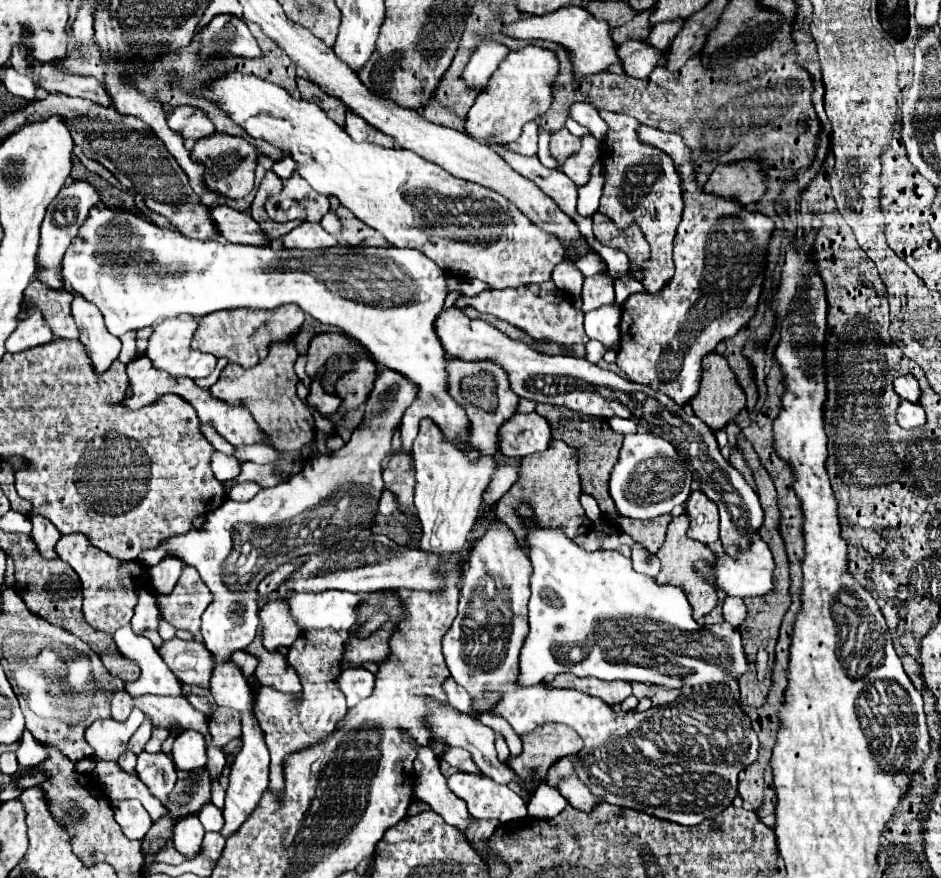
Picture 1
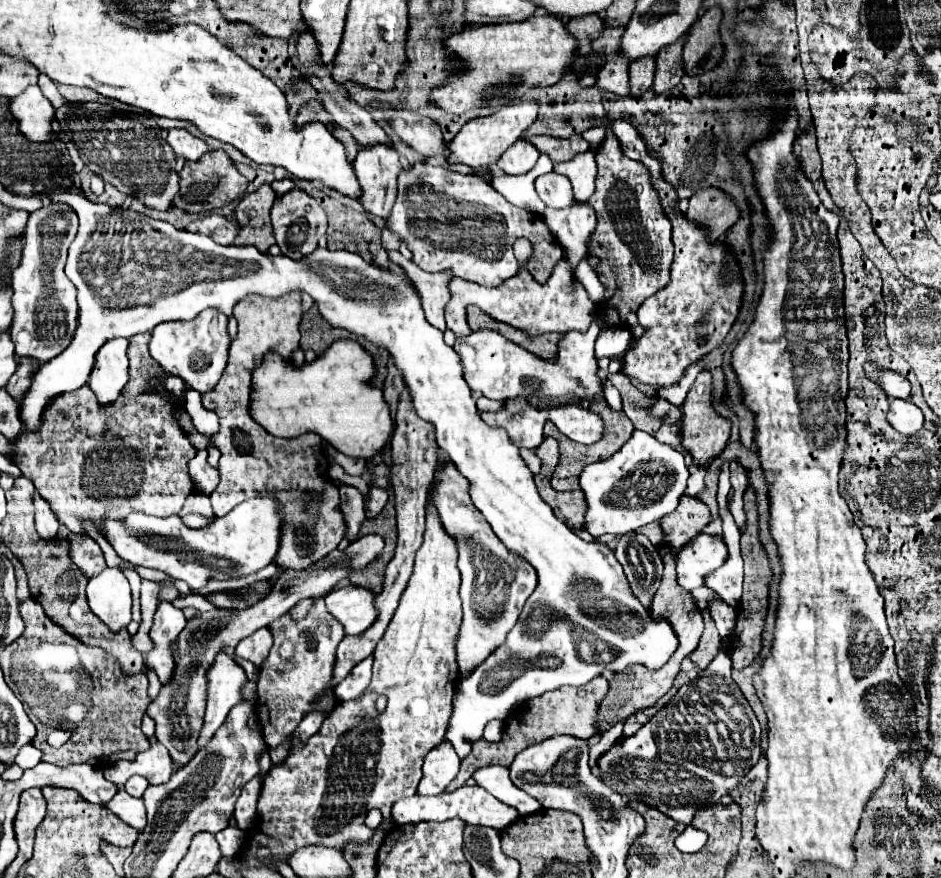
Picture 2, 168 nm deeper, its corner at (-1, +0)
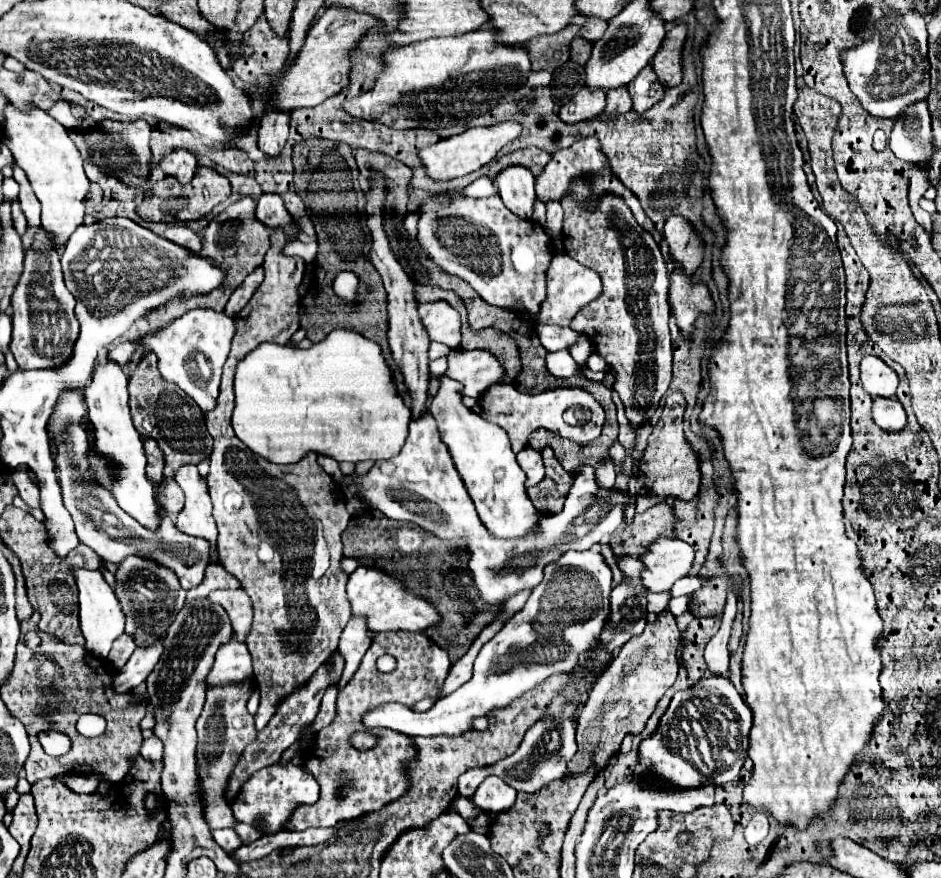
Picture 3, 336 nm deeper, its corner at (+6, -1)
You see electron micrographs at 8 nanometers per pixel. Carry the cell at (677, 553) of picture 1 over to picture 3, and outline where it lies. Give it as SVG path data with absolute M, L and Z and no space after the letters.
M665 609L657 615L655 623L645 625L641 635L631 637L631 641L623 645L619 655L609 663L609 667L589 693L587 705L581 707L581 715L577 719L579 751L569 761L567 775L581 773L589 765L595 765L597 771L603 769L609 757L619 751L619 745L627 733L643 731L657 701L665 695L665 691L673 685L677 677L679 643L681 643L681 631L677 627L675 615Z

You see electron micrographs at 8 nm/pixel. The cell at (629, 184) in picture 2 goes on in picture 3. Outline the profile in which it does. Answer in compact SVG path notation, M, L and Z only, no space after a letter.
M571 181L571 193L561 199L565 209L563 243L567 255L599 273L603 291L575 315L571 329L587 335L595 343L597 353L609 363L615 377L613 389L619 393L631 425L637 427L653 417L671 383L673 343L669 335L667 303L669 269L651 233L635 221L631 209L619 195L607 193L599 197L593 209L583 205L587 197L591 197L591 201L595 199L591 181Z

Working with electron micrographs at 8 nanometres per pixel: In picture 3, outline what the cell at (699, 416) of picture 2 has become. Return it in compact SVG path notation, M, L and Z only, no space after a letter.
M681 391L667 393L663 415L661 415L659 423L655 425L651 437L649 437L649 445L641 457L639 471L645 473L645 487L649 493L659 495L659 497L673 495L673 497L681 497L681 499L689 501L699 493L701 459L683 433L683 413L685 413L683 393Z

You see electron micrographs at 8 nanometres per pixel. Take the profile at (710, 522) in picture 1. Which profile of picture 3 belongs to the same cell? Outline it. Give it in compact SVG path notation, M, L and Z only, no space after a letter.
M659 503L645 509L643 513L637 513L631 525L617 529L611 535L609 545L613 547L613 553L619 553L619 555L625 555L625 553L643 555L647 553L647 547L651 545L651 541L655 541L655 537L675 531L679 523L681 519L675 515L673 505Z

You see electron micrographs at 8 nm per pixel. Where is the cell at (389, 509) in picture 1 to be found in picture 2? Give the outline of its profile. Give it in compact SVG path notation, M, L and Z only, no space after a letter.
M372 486L370 488L370 501L368 502L368 508L366 508L366 518L368 520L376 518L382 512L382 508L386 506L388 500L389 494L387 489Z

